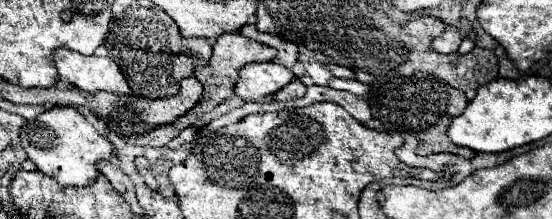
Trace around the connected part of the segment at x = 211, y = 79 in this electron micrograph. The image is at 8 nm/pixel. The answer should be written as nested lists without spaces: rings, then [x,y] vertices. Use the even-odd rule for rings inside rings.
[[[226,32],[226,34],[220,34],[212,46],[212,58],[206,66],[200,66],[194,70],[194,76],[202,82],[204,86],[204,94],[200,98],[200,104],[196,104],[196,108],[192,108],[192,112],[186,112],[184,116],[180,116],[180,120],[176,120],[174,124],[166,124],[162,128],[156,128],[144,136],[130,136],[126,138],[126,142],[130,144],[140,144],[140,146],[164,146],[168,144],[174,136],[178,136],[180,130],[184,130],[186,126],[194,124],[204,112],[212,110],[216,104],[220,104],[220,100],[228,98],[232,92],[234,92],[234,86],[236,86],[236,80],[238,80],[238,70],[244,66],[244,64],[250,64],[250,62],[270,62],[274,60],[276,56],[276,48],[268,48],[266,44],[260,44],[256,40],[248,40],[246,36],[240,36],[238,32]]]

